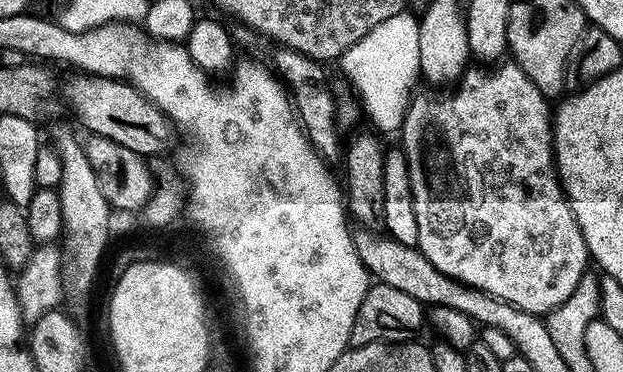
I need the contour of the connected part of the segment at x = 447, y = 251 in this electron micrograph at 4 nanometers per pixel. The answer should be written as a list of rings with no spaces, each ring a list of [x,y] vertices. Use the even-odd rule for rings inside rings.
[[[505,62],[492,69],[485,69],[485,72],[466,70],[456,86],[452,89],[442,90],[440,92],[442,95],[418,94],[410,99],[409,108],[399,132],[399,138],[401,138],[399,147],[405,152],[406,163],[409,166],[415,218],[418,222],[417,247],[425,254],[427,261],[431,261],[431,265],[435,265],[435,269],[439,269],[439,273],[443,273],[455,281],[466,283],[467,286],[474,287],[477,291],[485,291],[486,294],[493,295],[496,299],[506,300],[514,304],[520,311],[545,317],[556,311],[558,307],[562,307],[575,293],[575,289],[582,279],[586,278],[588,271],[585,270],[591,267],[591,256],[587,249],[587,241],[579,229],[579,221],[569,207],[569,200],[565,198],[561,180],[557,178],[553,153],[550,100],[517,67],[516,63]]]

